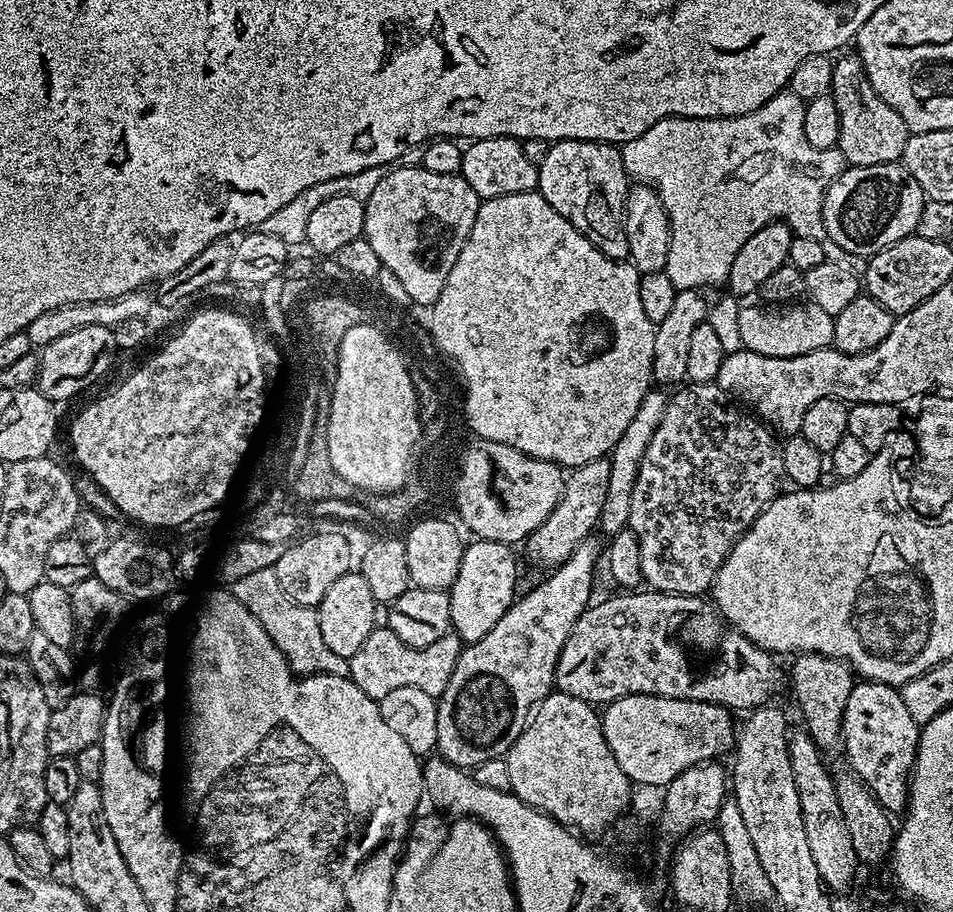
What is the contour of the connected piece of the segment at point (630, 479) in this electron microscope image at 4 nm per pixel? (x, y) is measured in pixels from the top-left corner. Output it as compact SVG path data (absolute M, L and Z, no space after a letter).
M650 390L644 395L642 406L638 406L638 414L634 414L634 418L630 418L630 426L626 426L626 430L622 433L622 438L618 438L618 442L611 450L610 482L607 483L606 498L603 499L598 525L599 531L605 537L611 538L615 532L620 532L623 528L628 527L630 498L634 490L634 482L638 476L638 466L646 454L646 446L650 446L650 438L654 438L654 430L658 430L658 422L662 422L662 414L666 414L666 406L670 399L667 391L656 391Z

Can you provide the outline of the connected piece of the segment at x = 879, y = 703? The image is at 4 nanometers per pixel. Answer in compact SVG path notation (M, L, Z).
M865 679L853 683L842 722L842 752L858 778L866 782L874 798L889 814L900 814L907 809L921 731L921 725L910 718L910 710L906 710L906 702L902 702L899 687Z

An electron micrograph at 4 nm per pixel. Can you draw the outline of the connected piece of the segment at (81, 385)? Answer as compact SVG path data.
M86 326L81 330L74 330L74 333L66 334L41 349L37 387L53 402L68 400L100 379L109 370L116 355L118 349L111 328Z

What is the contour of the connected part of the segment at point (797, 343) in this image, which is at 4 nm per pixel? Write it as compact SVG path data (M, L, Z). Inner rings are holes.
M793 302L760 308L741 307L738 314L739 333L743 347L750 352L774 358L790 358L822 350L832 344L834 317L826 314L822 306L811 302Z

